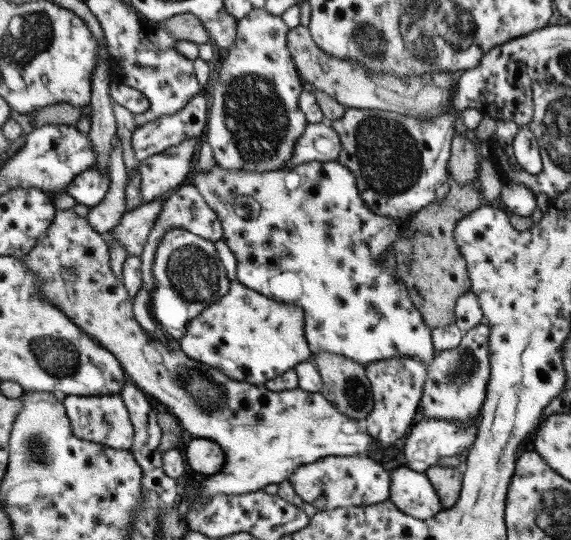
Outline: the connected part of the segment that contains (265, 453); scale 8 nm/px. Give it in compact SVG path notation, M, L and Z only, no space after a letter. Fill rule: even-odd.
M65 209L64 211L56 211L53 220L51 220L51 225L47 228L46 233L42 237L38 237L38 240L35 242L35 245L31 248L29 253L26 253L23 257L19 259L27 266L27 269L37 277L37 285L39 286L39 295L40 297L45 298L48 302L51 302L53 305L56 305L68 318L71 318L71 321L79 329L82 329L88 336L91 336L102 348L105 348L115 359L120 363L122 370L127 377L127 380L135 384L144 394L154 397L160 401L167 409L175 415L175 418L179 422L180 427L184 431L187 431L192 438L203 438L204 440L214 441L224 453L224 464L220 469L219 473L214 473L211 476L203 479L199 484L194 485L194 491L192 495L189 495L190 502L193 504L204 504L208 502L208 499L215 494L223 494L224 496L234 496L237 494L244 494L249 492L254 492L257 490L263 489L265 485L271 485L271 483L279 484L281 481L285 481L291 472L295 468L299 467L299 464L308 464L321 459L322 457L333 456L333 457L353 457L353 456L366 456L366 455L383 455L383 450L380 451L378 445L367 435L366 427L362 421L353 421L349 416L339 413L339 410L335 409L334 405L331 405L330 402L326 400L319 392L308 392L297 387L295 389L278 391L268 390L263 384L256 386L251 385L250 383L244 381L235 381L223 375L217 369L209 367L198 361L193 361L188 357L183 355L183 352L180 349L169 350L166 346L163 346L158 340L156 334L151 335L146 333L141 329L141 326L135 321L135 318L132 314L132 300L127 295L127 290L123 286L122 282L119 282L119 279L115 278L114 273L110 268L110 257L108 254L109 246L105 240L104 235L97 233L95 230L91 229L91 226L87 224L87 219L83 217L78 217L72 209ZM64 271L74 271L75 281L71 283L65 283L61 279L61 275L64 274Z

